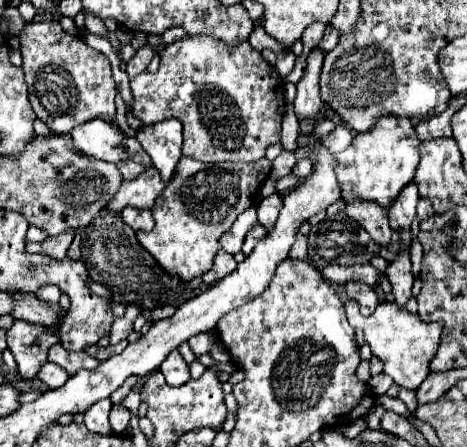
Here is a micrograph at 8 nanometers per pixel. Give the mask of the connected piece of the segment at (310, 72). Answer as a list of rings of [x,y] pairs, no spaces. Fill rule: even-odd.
[[[319,48],[311,50],[307,56],[307,68],[303,78],[297,82],[297,96],[295,96],[295,114],[299,120],[319,120],[323,100],[319,94],[319,74],[323,64],[323,52]]]

